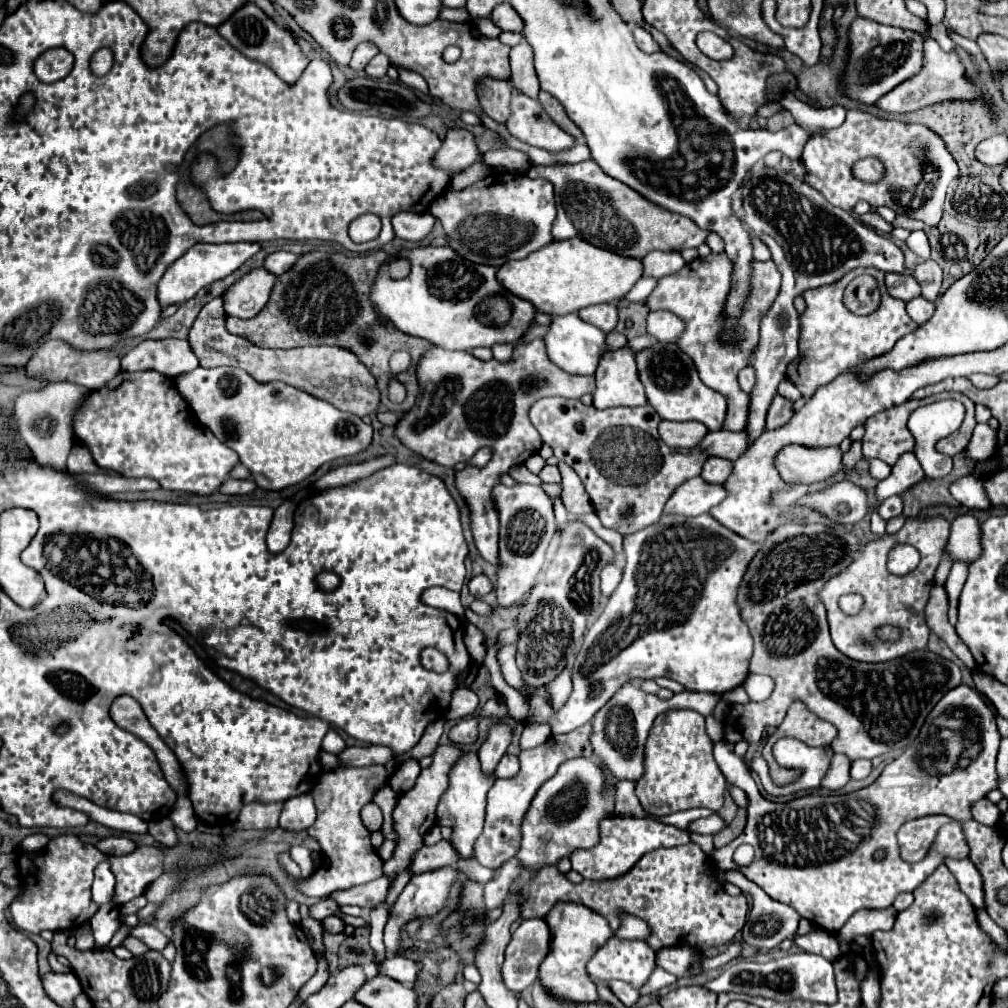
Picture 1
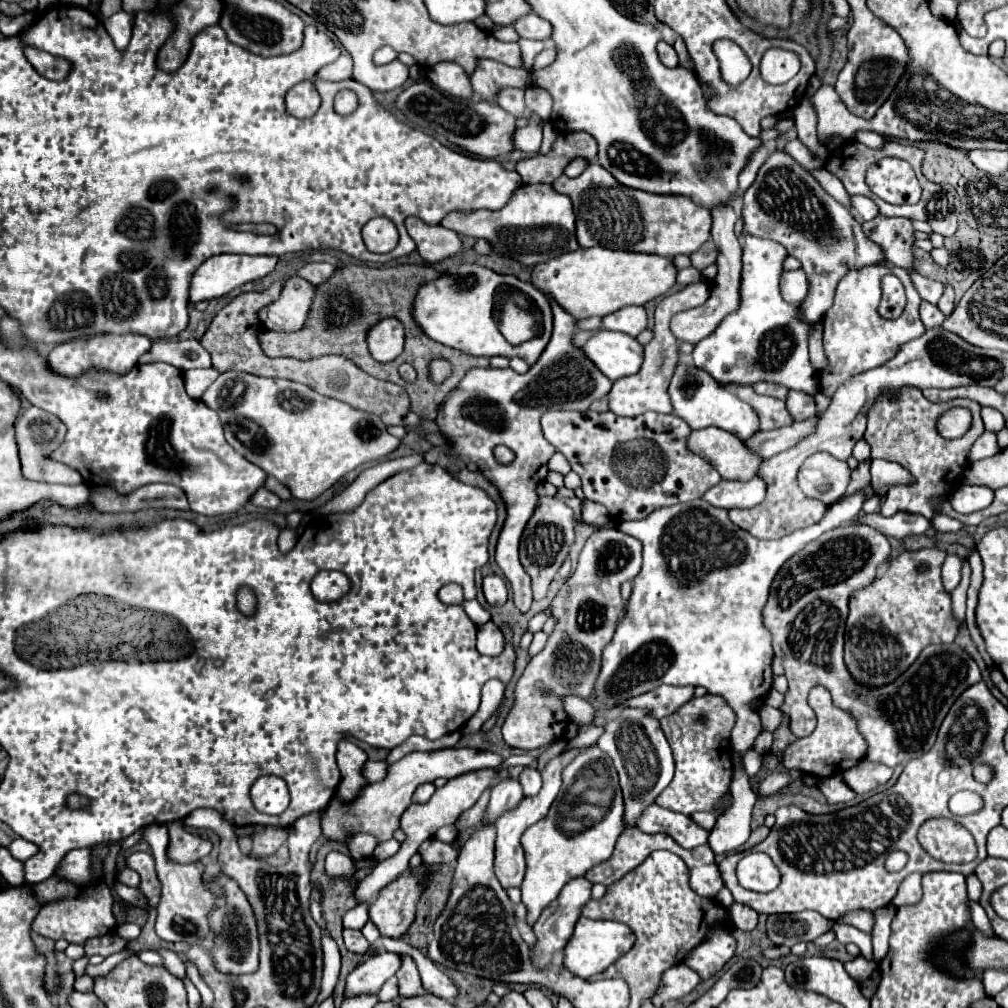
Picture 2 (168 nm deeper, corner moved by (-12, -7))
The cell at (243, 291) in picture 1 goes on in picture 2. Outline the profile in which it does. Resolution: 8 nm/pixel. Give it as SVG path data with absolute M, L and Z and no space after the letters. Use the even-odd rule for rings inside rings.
M291 276L281 292L281 298L267 306L259 314L261 322L267 330L281 330L281 332L297 332L305 326L313 298L317 294L317 286L303 280L301 276Z

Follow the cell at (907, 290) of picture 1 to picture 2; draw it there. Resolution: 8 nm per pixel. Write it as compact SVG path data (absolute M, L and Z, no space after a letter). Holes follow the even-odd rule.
M911 272L911 278L913 278L913 284L917 286L917 292L923 300L931 302L931 304L937 304L939 298L943 296L943 290L945 290L945 284L941 282L935 282L935 280L929 280L917 272Z

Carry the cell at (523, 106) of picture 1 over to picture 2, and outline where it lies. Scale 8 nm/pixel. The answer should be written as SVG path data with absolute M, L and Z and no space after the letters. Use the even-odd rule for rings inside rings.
M501 88L497 92L497 104L509 112L513 112L513 116L523 118L525 114L525 102L523 102L523 90L521 88Z

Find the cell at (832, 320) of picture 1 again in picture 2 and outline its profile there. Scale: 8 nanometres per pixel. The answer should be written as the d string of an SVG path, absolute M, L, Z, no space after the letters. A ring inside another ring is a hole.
M885 264L849 270L837 286L833 306L825 312L825 316L821 320L823 322L823 348L829 358L829 366L819 372L821 392L827 396L833 396L835 390L843 382L853 378L855 374L861 374L865 370L885 364L887 360L891 360L897 354L897 350L909 338L921 336L925 332L925 326L921 324L921 318L919 318L919 304L921 304L921 298L915 290L907 270L901 270L895 266L885 266ZM885 274L895 274L903 282L905 292L907 292L907 306L905 306L903 314L895 320L885 320L877 312L877 306L881 300L881 278Z

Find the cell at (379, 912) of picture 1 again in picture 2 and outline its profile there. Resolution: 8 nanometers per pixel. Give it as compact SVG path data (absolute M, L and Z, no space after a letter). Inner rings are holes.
M393 976L393 978L389 978L383 986L381 986L381 990L379 990L379 1000L381 1002L389 1002L389 1000L395 1000L399 994L397 994L397 978Z

